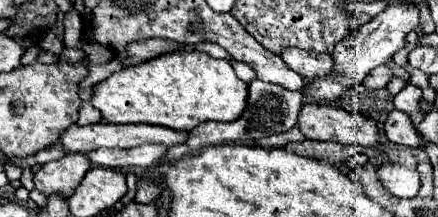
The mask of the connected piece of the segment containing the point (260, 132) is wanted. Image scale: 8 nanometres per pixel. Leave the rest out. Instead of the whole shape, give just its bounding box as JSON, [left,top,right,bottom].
[187,78,303,152]

